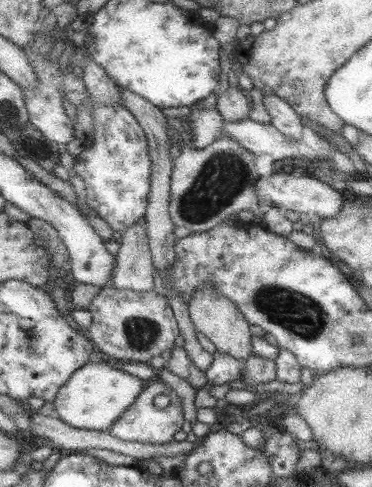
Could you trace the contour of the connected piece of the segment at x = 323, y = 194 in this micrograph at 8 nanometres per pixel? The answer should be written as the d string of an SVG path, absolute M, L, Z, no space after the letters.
M274 172L267 177L261 175L255 182L255 190L260 199L268 197L274 201L276 207L280 207L284 211L294 210L300 214L315 213L322 219L338 216L348 197L347 192L332 188L332 185L324 182L318 174L306 176L306 174Z

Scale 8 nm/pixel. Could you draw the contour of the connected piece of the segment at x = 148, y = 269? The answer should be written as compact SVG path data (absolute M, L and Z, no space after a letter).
M133 224L123 233L116 268L109 285L119 289L153 291L155 287L155 266L151 260L147 227Z

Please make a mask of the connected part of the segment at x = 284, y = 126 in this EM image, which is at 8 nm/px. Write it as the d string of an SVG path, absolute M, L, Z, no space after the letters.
M264 94L264 106L271 117L271 124L284 136L293 141L300 141L303 136L304 123L301 117L292 109L291 104L275 94Z

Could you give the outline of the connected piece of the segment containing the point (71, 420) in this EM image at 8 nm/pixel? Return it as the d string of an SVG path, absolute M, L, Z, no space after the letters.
M88 362L65 384L55 405L60 417L74 428L109 431L114 421L123 416L143 390L142 379L111 367L107 362Z

